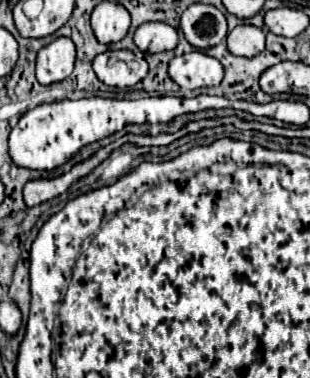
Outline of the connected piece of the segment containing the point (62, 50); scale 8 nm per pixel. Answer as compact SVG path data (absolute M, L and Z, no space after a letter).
M57 38L37 54L37 80L43 86L65 80L73 72L75 46L69 38Z

